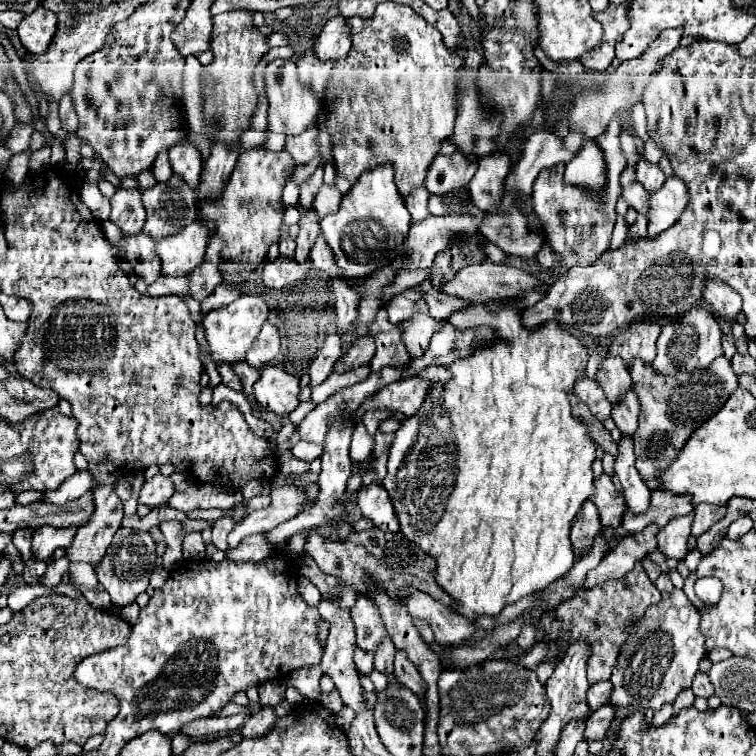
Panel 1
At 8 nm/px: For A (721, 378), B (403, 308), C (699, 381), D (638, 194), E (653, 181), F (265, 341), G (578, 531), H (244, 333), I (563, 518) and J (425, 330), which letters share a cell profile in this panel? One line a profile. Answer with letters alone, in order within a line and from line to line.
A C
B
D
E
F
G
H
I
J

